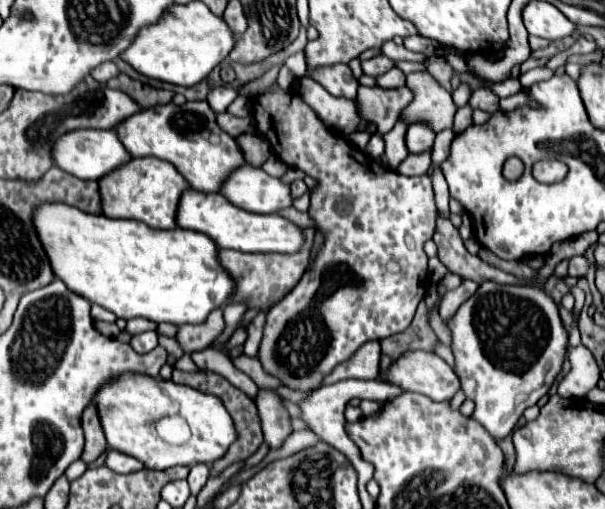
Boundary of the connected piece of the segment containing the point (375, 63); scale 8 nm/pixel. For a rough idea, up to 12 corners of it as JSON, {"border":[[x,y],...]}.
{"border":[[384,53],[362,61],[364,73],[380,77],[396,67]]}

